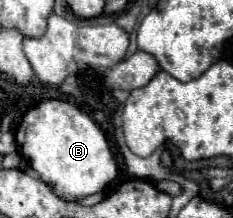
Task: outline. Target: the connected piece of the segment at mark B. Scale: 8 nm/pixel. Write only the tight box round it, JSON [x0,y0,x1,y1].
[16,100,118,200]

